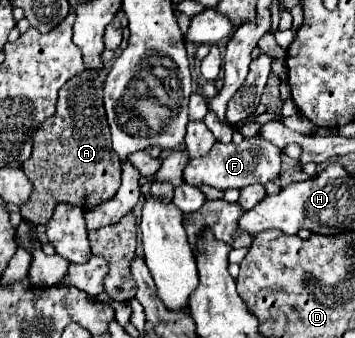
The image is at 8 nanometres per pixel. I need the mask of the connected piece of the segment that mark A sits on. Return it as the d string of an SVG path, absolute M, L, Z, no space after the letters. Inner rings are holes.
M84 71L60 89L56 113L38 127L32 157L22 163L22 171L34 187L30 199L20 205L22 219L46 225L60 203L88 211L116 195L120 187L120 157L112 149L110 127L102 107L102 83L104 75L100 71Z

